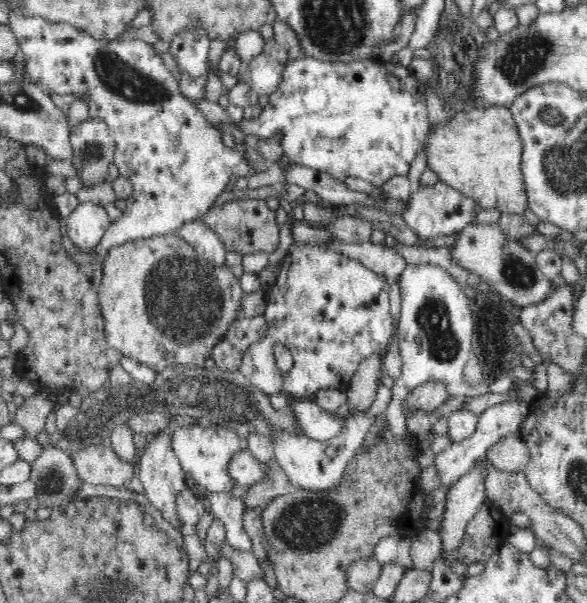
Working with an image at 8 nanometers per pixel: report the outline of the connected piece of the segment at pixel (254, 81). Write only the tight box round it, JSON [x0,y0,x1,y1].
[242,53,284,96]

